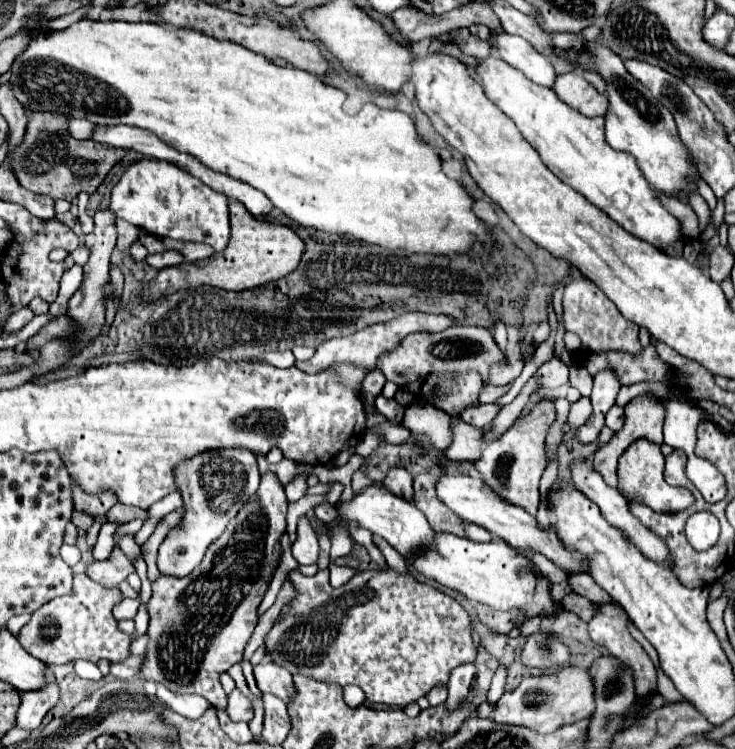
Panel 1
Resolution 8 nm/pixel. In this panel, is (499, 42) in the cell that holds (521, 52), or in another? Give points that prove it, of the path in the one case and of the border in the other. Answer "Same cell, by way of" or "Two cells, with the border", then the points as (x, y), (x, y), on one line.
Same cell, by way of (510, 47)

